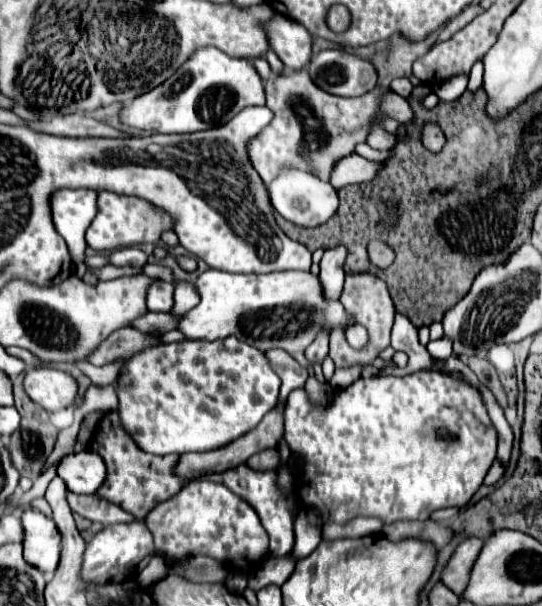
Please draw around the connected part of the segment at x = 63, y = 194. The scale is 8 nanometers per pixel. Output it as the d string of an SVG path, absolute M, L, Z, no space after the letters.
M59 189L51 197L53 223L57 233L71 249L73 271L83 277L85 265L85 231L97 215L97 191L93 189Z

